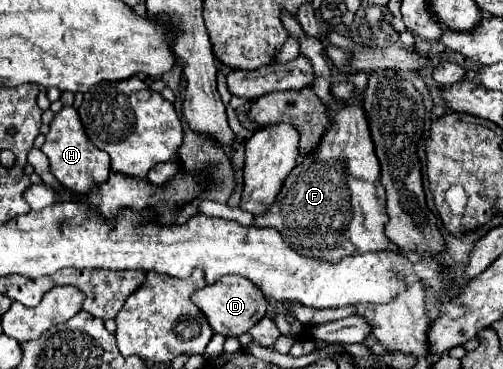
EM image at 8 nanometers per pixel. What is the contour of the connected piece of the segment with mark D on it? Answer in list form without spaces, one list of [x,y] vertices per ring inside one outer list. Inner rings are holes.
[[[222,276],[218,282],[196,290],[196,294],[192,294],[192,302],[196,302],[196,306],[206,314],[212,330],[222,336],[240,336],[248,332],[268,310],[262,290],[244,276]]]

